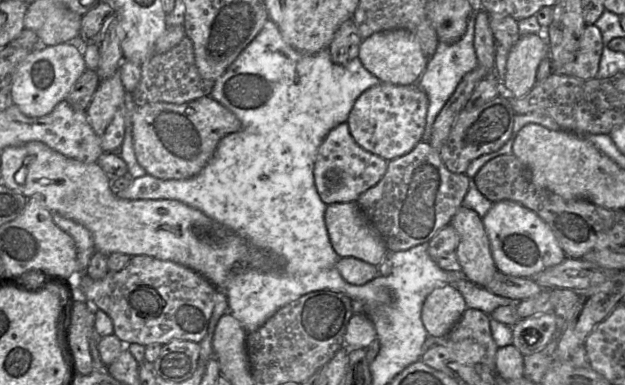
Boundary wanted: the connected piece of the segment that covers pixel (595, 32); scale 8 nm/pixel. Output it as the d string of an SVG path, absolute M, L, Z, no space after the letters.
M586 25L574 59L562 68L555 68L554 74L570 75L581 79L594 79L599 70L603 40L600 29Z

